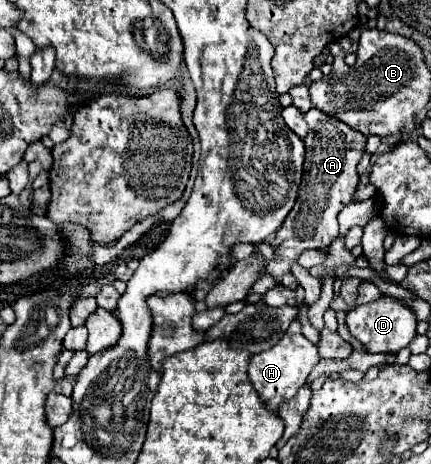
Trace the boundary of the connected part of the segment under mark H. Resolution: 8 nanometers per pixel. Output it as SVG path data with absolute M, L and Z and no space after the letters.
M295 319L287 333L283 335L283 339L277 343L277 347L271 347L269 351L257 353L251 357L249 367L247 367L247 377L251 381L251 385L257 389L261 401L265 403L265 407L271 413L279 413L281 405L291 401L297 391L305 385L307 375L311 373L311 369L319 363L319 349L315 343L311 343L303 333L301 333L301 323Z

